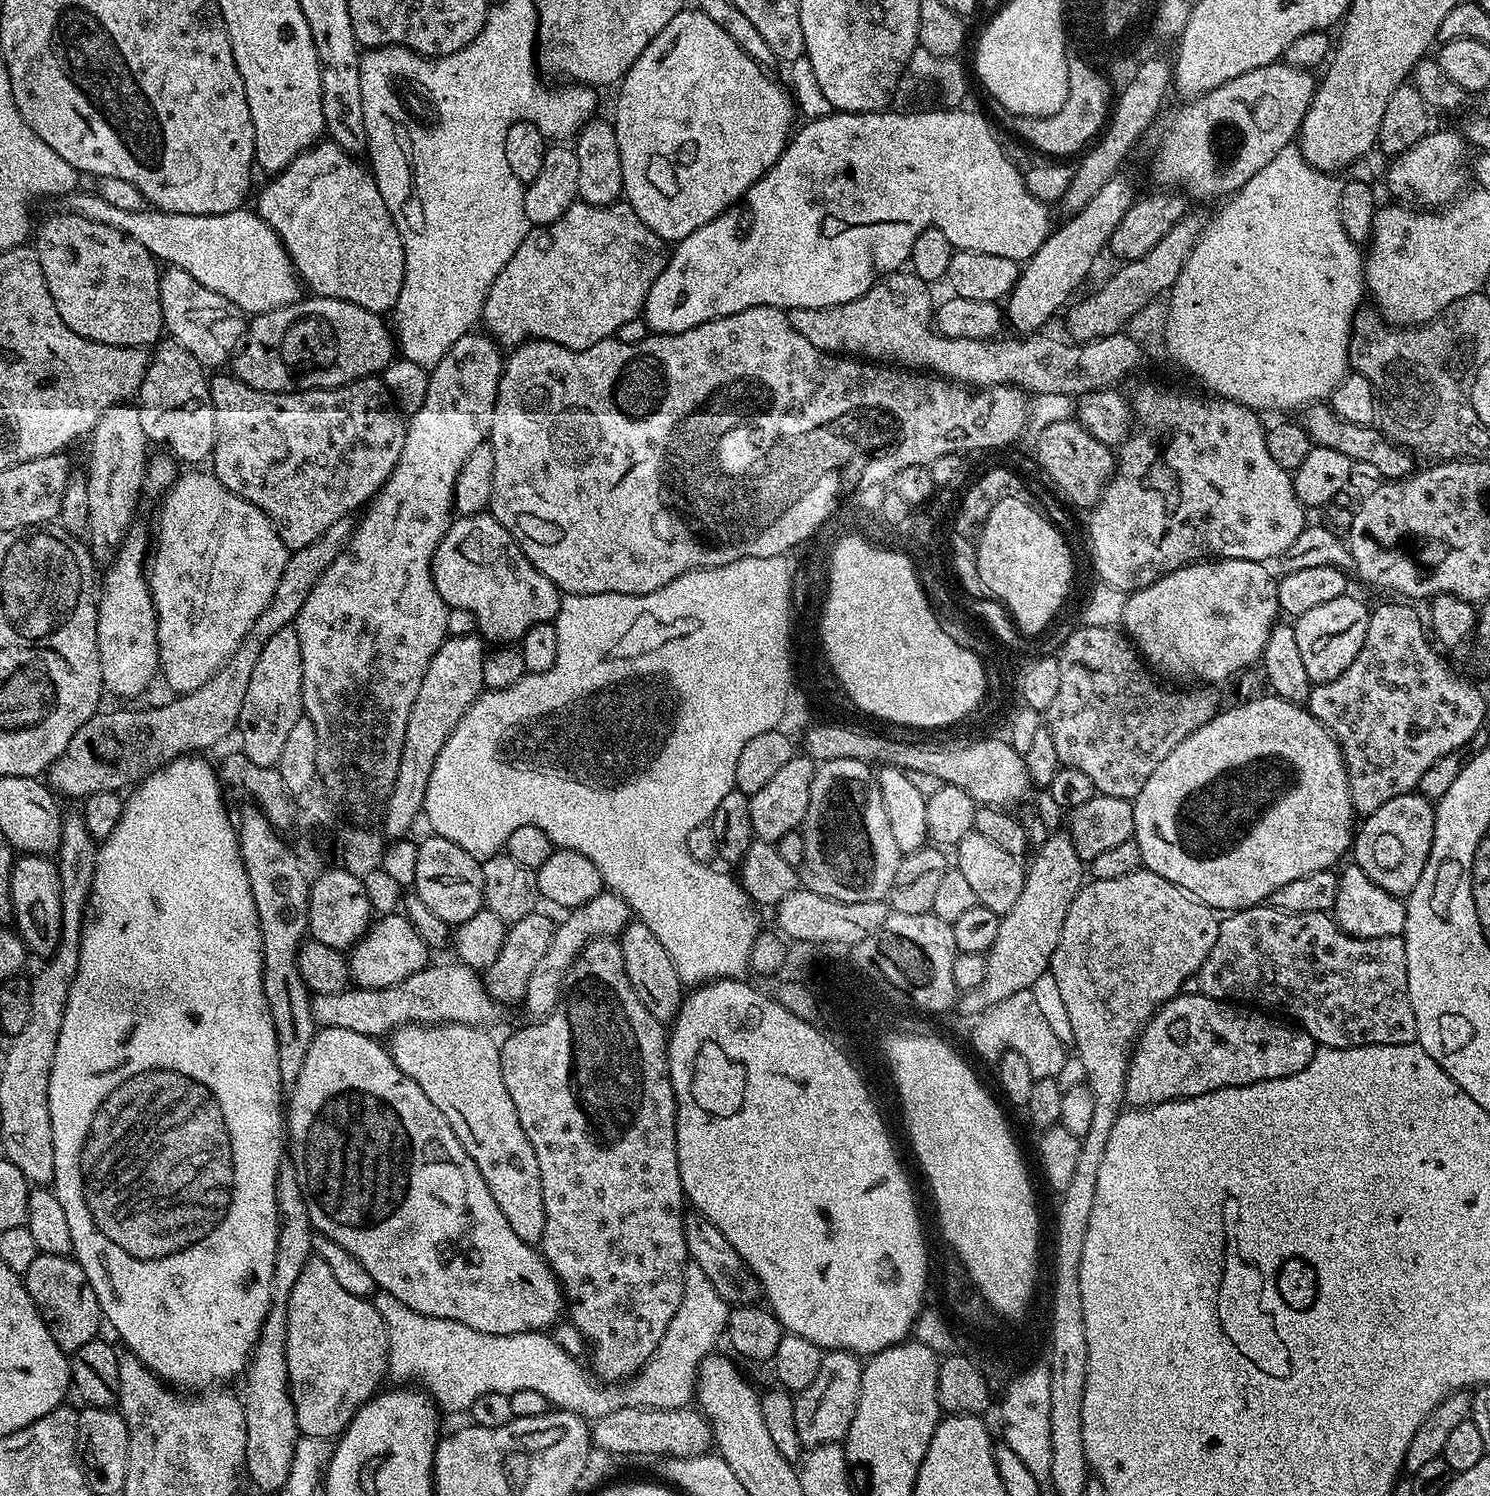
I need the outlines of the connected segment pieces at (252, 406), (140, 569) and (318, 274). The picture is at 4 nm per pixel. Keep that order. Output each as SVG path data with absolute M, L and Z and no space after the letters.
M213 375L208 382L216 419L211 471L226 490L268 515L288 549L310 546L334 522L363 509L390 478L408 429L383 379L367 376L340 388L263 392L227 375Z
M139 526L129 528L124 535L124 543L116 549L115 556L107 565L108 573L102 576L102 587L98 592L96 637L102 682L105 693L109 697L117 696L120 702L132 702L128 700L142 695L160 672L156 607L146 575L149 556L150 532Z
M317 142L311 148L307 148L290 166L286 166L281 172L275 173L272 180L260 192L256 200L254 211L262 217L268 225L278 234L278 238L284 244L293 266L296 268L296 275L306 285L309 293L338 298L346 302L354 302L354 306L362 306L371 312L388 314L393 311L398 302L398 294L402 294L402 282L404 281L404 243L398 234L398 226L394 226L394 218L390 218L390 210L386 210L386 202L382 202L382 194L378 194L378 186L374 182L371 171L359 164L357 157L351 152L343 152L339 146L331 142Z

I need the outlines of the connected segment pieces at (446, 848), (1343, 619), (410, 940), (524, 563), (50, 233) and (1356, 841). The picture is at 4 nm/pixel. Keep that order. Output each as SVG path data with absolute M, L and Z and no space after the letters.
M428 834L425 840L421 839L419 846L418 867L414 874L416 896L450 926L459 926L466 922L466 918L474 918L474 914L484 907L481 861L462 850L462 846L450 842L450 838L435 834Z
M1345 594L1325 602L1322 606L1313 606L1306 610L1306 614L1295 617L1298 651L1302 654L1306 674L1312 679L1313 684L1338 678L1338 674L1342 674L1342 670L1346 670L1346 666L1354 662L1358 650L1362 650L1362 642L1366 642L1369 611L1369 605L1355 600L1352 594Z
M404 914L380 916L351 949L347 957L348 970L351 979L361 988L385 988L394 986L410 978L410 974L418 974L418 970L428 967L428 955L428 945L424 944L418 931L414 930Z
M487 511L477 516L460 516L453 519L448 532L442 538L438 550L432 559L432 577L438 594L448 603L449 608L470 610L476 619L479 635L485 641L496 646L512 646L524 639L530 626L551 624L560 609L562 593L546 574L542 574L532 565L530 558L518 546L518 542Z
M67 210L46 217L40 229L37 232L35 229L34 240L35 236L34 247L50 298L54 298L58 314L62 314L62 322L66 322L74 334L99 344L123 348L152 346L161 339L165 331L160 301L161 269L156 257L148 253L142 242L134 242L134 238L122 230L114 230L114 226L90 222L90 218L82 218L77 212Z
M1413 790L1398 798L1390 798L1383 806L1378 806L1374 814L1363 817L1354 832L1350 849L1351 859L1382 890L1401 898L1407 898L1418 886L1430 846L1434 842L1434 822L1436 809L1433 801Z

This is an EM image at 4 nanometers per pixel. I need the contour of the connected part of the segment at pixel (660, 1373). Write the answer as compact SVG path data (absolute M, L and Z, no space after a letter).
M689 1263L684 1268L684 1285L682 1286L682 1302L678 1310L674 1310L674 1318L670 1318L670 1326L666 1326L666 1334L658 1346L656 1355L649 1358L647 1364L635 1376L619 1384L601 1382L587 1367L580 1365L575 1356L566 1354L558 1342L547 1331L523 1332L499 1336L498 1334L482 1334L470 1326L462 1326L462 1322L454 1322L450 1318L430 1318L426 1314L418 1314L410 1310L394 1294L377 1291L374 1303L378 1314L382 1314L382 1322L386 1322L388 1335L388 1371L389 1377L396 1379L400 1386L422 1386L436 1401L437 1409L448 1412L467 1413L472 1407L474 1398L482 1398L482 1394L514 1395L518 1390L538 1390L544 1395L553 1409L562 1412L573 1412L575 1416L583 1416L589 1422L595 1422L606 1414L614 1414L619 1408L657 1408L658 1410L678 1410L687 1408L693 1403L696 1395L696 1374L700 1364L713 1355L715 1346L727 1333L730 1306L714 1290L710 1278L702 1274L698 1265Z

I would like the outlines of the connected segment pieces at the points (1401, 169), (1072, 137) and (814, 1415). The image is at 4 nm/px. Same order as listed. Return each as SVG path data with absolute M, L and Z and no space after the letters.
M1432 130L1414 146L1410 146L1410 150L1391 157L1388 192L1396 199L1393 201L1403 202L1408 206L1423 206L1428 210L1439 210L1451 204L1457 193L1465 187L1464 176L1460 173L1460 167L1464 164L1464 148L1466 149L1466 141L1459 131Z
M1080 54L1069 55L1066 74L1068 93L1062 110L1049 116L1017 116L1011 121L1013 130L1030 147L1045 152L1048 158L1068 158L1064 156L1083 153L1101 135L1114 100L1114 92L1108 89L1108 80L1104 77L1107 75L1098 69L1086 68L1080 62Z
M824 1352L822 1366L818 1366L818 1378L806 1386L795 1397L794 1426L798 1429L798 1438L805 1449L817 1448L820 1444L835 1444L843 1441L850 1430L850 1422L854 1422L854 1414L858 1410L858 1398L862 1386L862 1360L855 1352Z

